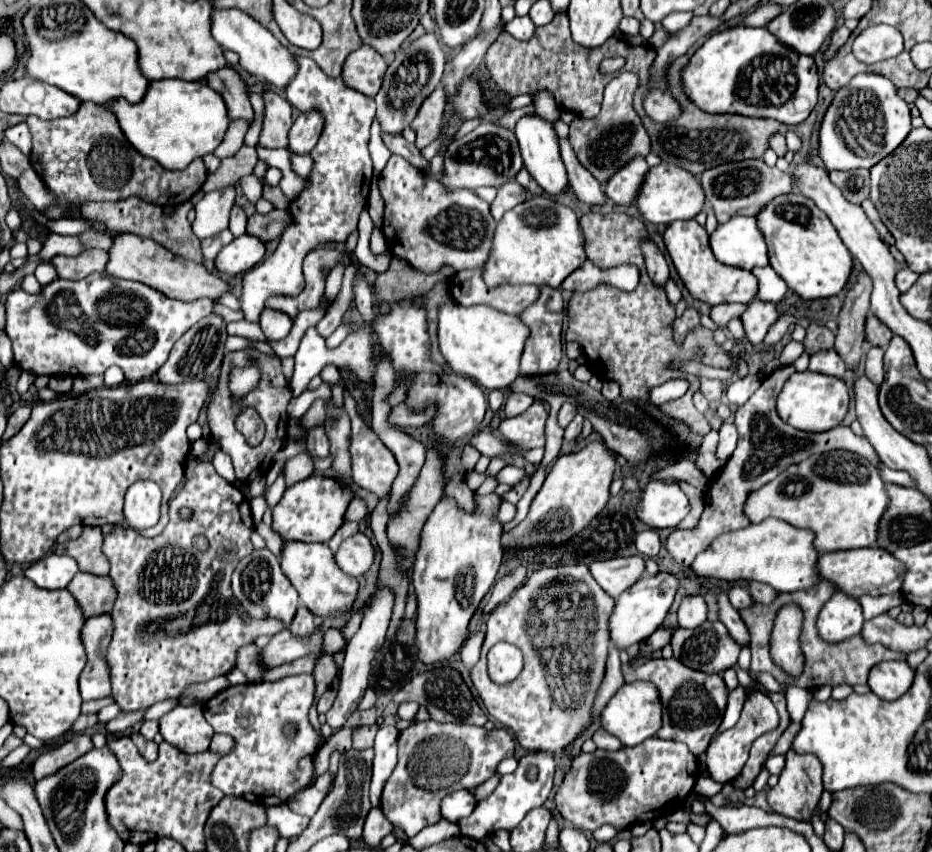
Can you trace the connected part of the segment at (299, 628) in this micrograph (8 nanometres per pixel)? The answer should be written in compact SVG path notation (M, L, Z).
M300 607L300 609L296 611L296 617L294 617L292 625L290 625L292 635L308 637L308 635L314 633L314 629L316 629L316 619L314 619L314 615L312 615L306 607Z

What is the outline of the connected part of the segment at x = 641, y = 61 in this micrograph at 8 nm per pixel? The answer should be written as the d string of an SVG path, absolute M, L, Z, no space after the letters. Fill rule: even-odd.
M556 13L552 23L544 27L536 27L532 39L518 41L512 39L512 35L502 33L492 47L486 53L486 67L492 75L492 81L500 91L504 91L510 97L528 93L534 95L540 89L550 89L556 97L556 103L562 111L574 111L580 117L592 119L600 113L602 105L602 91L606 83L614 75L602 75L598 73L598 65L606 57L626 57L626 65L622 71L634 71L640 75L644 87L650 79L650 65L656 59L656 49L650 45L626 45L624 37L612 37L602 47L580 47L578 43L572 43L570 29L568 29L568 15Z

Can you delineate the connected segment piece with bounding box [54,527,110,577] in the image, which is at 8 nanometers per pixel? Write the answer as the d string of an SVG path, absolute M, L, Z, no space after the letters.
M84 527L84 533L68 543L56 545L54 553L76 559L80 571L92 575L108 575L110 565L102 553L102 531L100 527Z

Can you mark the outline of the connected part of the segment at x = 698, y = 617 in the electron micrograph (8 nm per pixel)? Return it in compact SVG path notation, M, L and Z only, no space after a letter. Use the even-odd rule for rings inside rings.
M688 595L682 599L678 609L678 627L696 629L700 623L706 621L706 617L708 617L708 609L702 595Z

